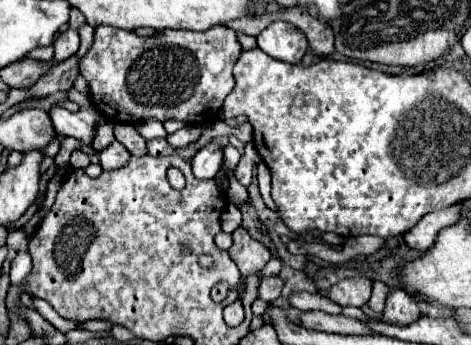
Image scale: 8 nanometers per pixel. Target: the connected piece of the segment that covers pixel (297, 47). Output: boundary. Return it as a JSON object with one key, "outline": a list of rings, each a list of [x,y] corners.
{"outline":[[[273,21],[257,35],[257,47],[273,59],[299,63],[305,57],[309,45],[305,35],[295,25],[287,21]]]}

